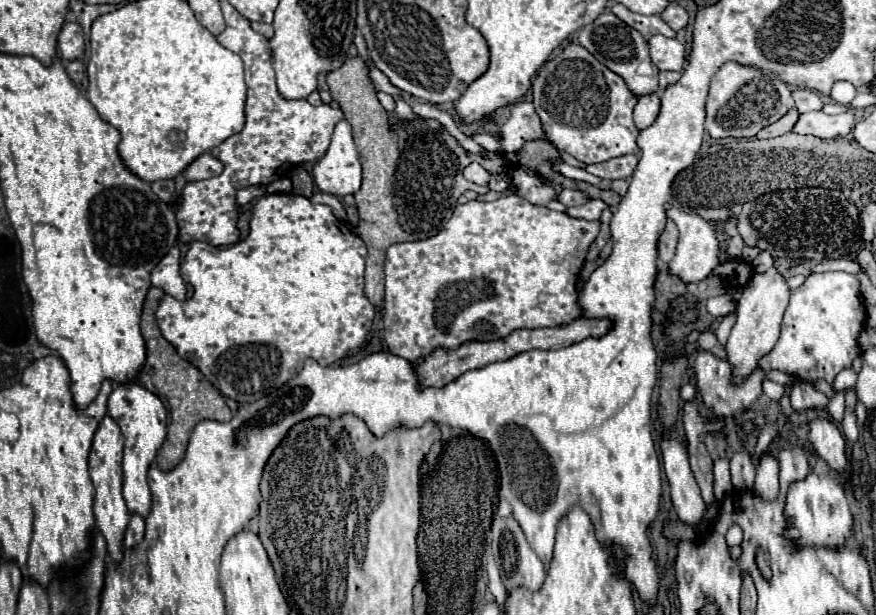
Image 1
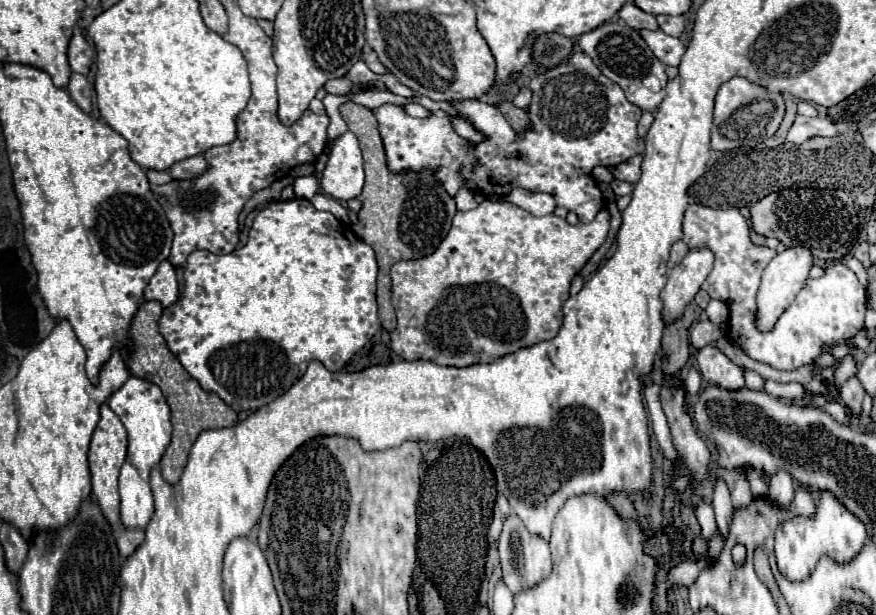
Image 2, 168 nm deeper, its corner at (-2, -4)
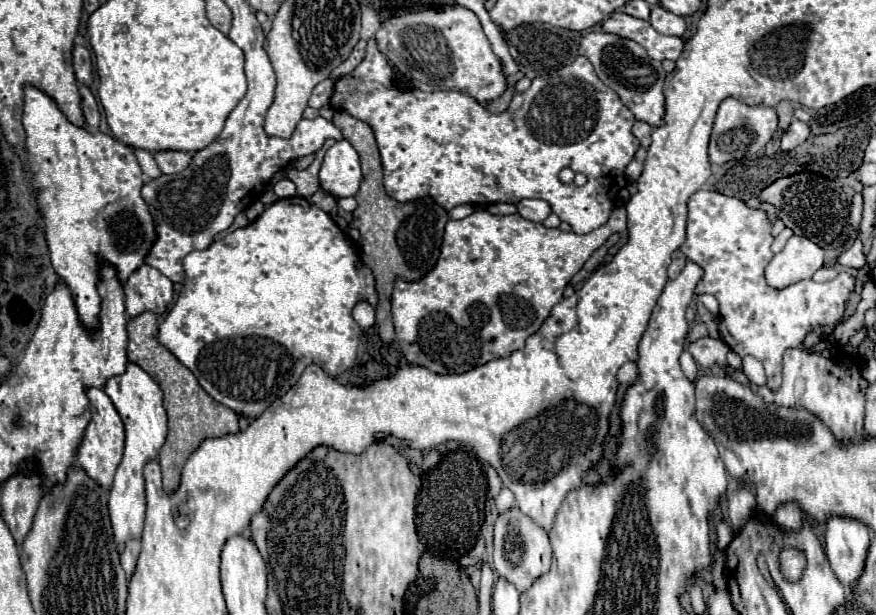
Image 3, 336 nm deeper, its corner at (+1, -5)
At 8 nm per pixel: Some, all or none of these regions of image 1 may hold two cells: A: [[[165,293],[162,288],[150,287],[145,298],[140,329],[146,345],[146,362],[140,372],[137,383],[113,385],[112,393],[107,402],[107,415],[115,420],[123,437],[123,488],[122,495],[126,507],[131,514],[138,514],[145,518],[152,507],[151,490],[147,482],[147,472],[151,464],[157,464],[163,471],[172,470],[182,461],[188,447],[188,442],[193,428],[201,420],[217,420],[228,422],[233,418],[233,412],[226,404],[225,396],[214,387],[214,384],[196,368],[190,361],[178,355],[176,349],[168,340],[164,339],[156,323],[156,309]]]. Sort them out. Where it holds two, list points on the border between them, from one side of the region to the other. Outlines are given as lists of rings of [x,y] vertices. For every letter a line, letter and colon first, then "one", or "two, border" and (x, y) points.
A: two, border (138, 383), (149, 389), (161, 401), (167, 411), (166, 435), (157, 449), (154, 463)

